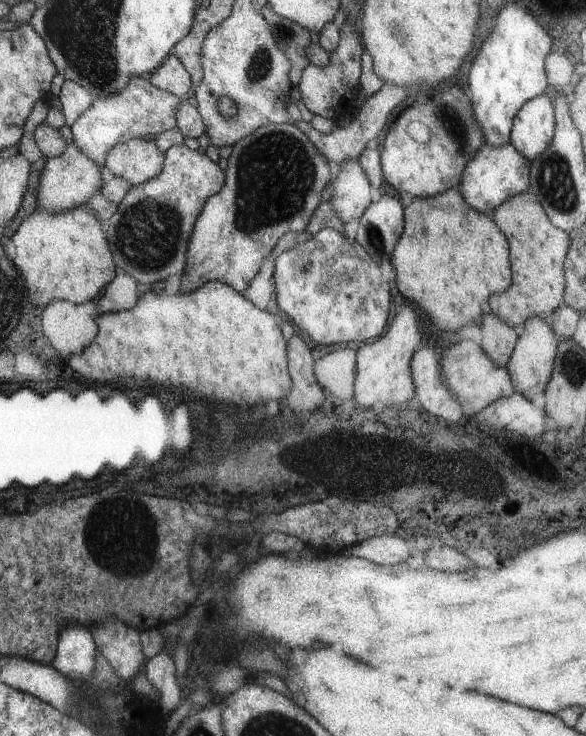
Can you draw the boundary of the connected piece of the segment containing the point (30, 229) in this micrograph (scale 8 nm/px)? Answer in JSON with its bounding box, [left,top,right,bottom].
[11,204,115,307]

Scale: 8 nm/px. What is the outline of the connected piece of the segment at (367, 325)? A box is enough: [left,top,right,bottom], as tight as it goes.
[273,227,389,345]

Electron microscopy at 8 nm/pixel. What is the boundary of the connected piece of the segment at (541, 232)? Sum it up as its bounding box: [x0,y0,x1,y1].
[489,193,569,328]

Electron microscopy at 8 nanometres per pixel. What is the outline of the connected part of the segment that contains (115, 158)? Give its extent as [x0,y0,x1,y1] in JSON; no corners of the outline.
[104,138,164,186]

